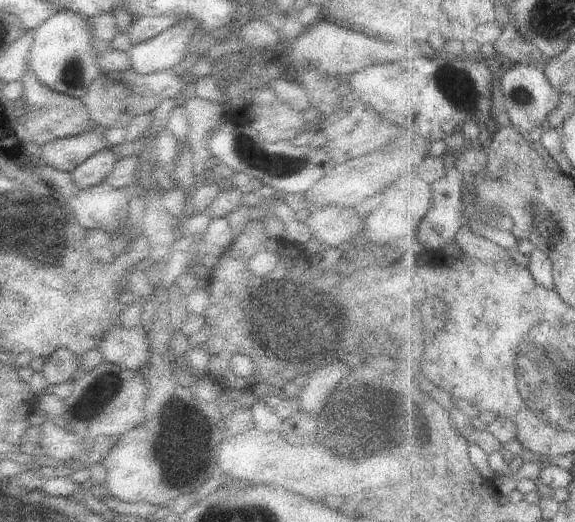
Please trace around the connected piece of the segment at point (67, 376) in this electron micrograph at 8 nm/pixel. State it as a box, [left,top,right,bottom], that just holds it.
[41,347,78,386]

